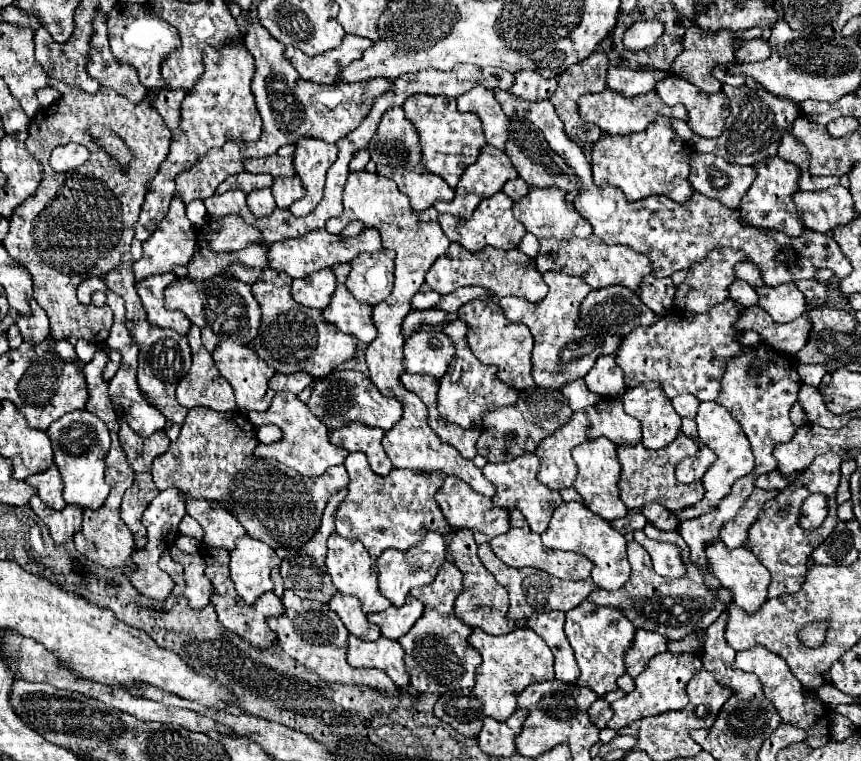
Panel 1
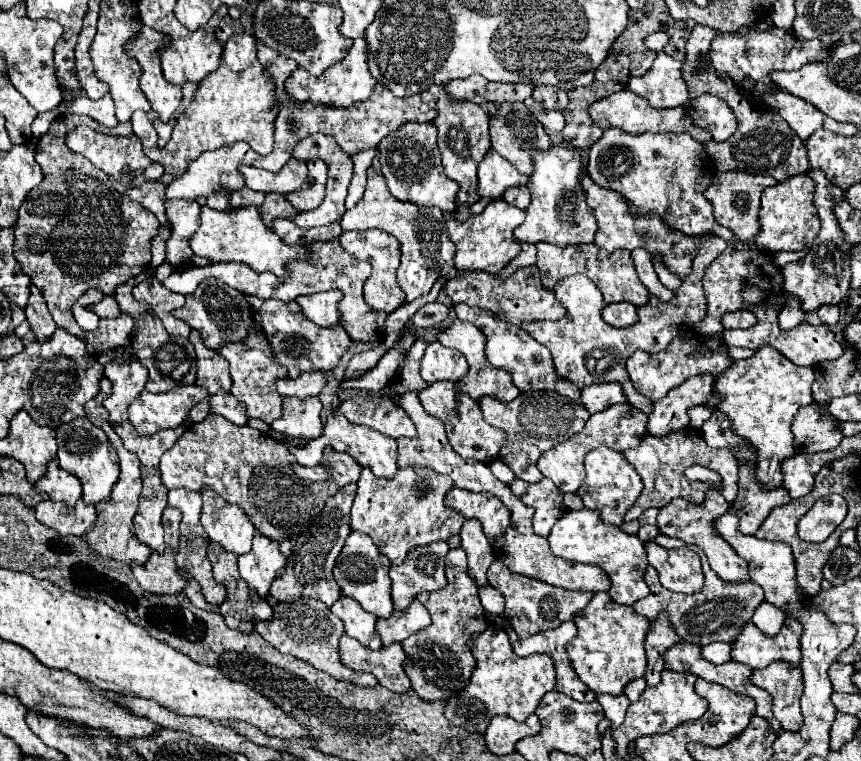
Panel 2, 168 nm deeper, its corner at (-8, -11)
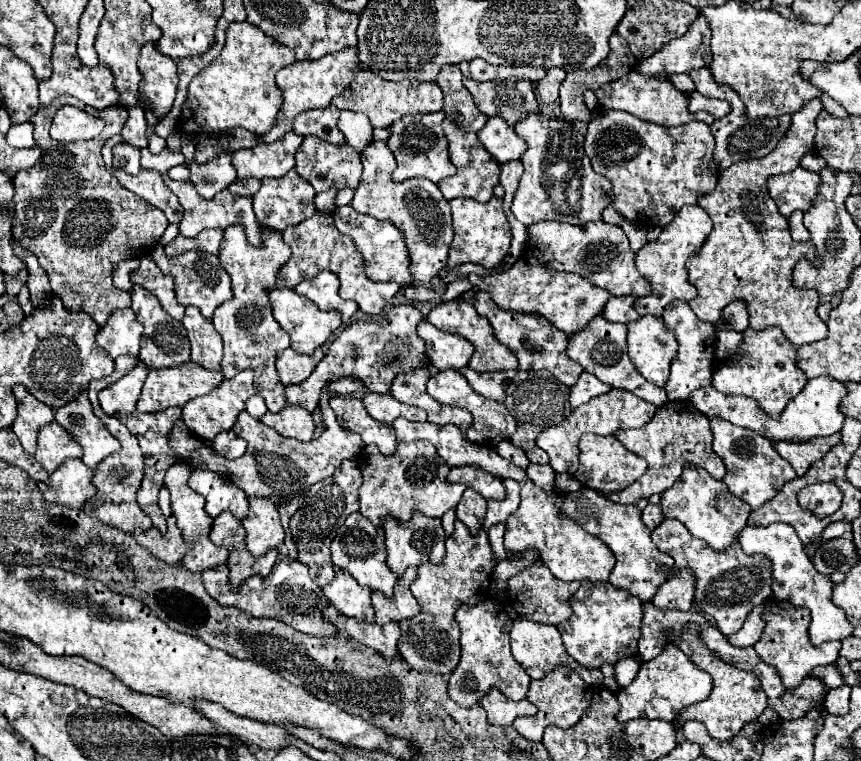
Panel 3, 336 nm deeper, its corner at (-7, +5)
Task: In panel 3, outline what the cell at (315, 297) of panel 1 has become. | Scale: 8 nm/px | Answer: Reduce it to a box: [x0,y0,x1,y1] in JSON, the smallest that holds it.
[294,270,358,322]

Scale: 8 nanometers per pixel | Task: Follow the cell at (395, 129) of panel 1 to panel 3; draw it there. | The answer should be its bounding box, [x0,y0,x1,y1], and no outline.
[388,112,456,182]

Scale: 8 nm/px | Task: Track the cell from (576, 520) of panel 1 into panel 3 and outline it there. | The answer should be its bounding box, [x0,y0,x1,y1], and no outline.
[564,488,674,602]

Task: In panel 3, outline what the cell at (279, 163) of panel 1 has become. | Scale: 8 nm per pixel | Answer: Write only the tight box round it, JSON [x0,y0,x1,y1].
[232,132,302,178]

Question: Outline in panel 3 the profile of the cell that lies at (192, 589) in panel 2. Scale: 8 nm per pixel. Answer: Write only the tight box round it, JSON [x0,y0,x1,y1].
[202,556,336,636]

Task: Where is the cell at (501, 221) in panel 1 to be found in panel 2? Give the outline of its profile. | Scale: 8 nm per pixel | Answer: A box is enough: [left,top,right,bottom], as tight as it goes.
[447,200,525,274]

